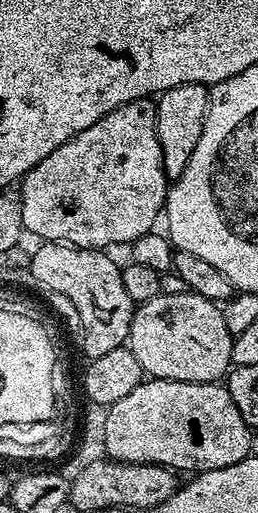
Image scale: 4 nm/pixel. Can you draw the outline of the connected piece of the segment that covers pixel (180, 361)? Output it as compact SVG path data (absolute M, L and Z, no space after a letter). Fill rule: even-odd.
M192 293L159 294L134 310L127 345L135 353L135 361L139 361L141 370L146 376L184 383L216 383L230 370L233 363L231 349L234 338L227 329L227 324L223 322L220 306L212 303L210 299L204 299Z

